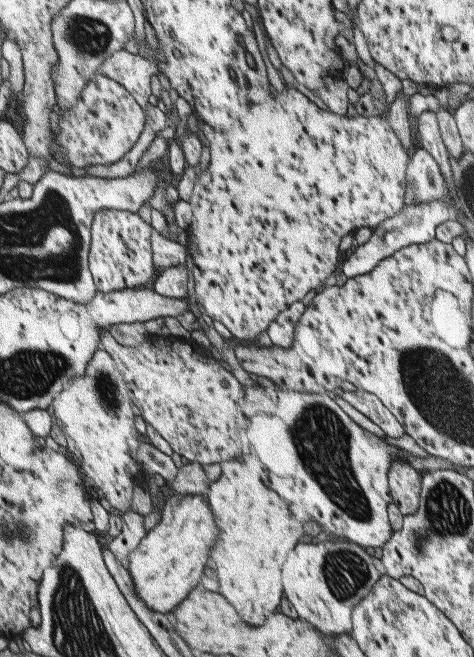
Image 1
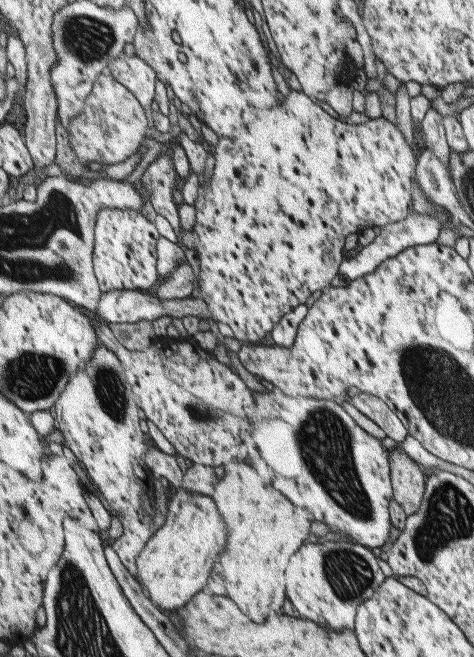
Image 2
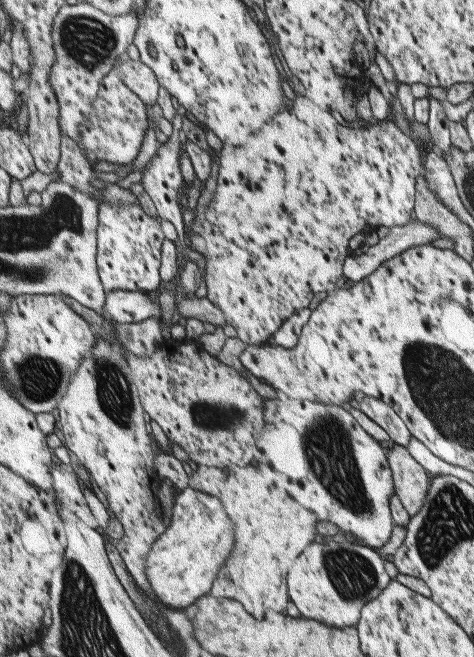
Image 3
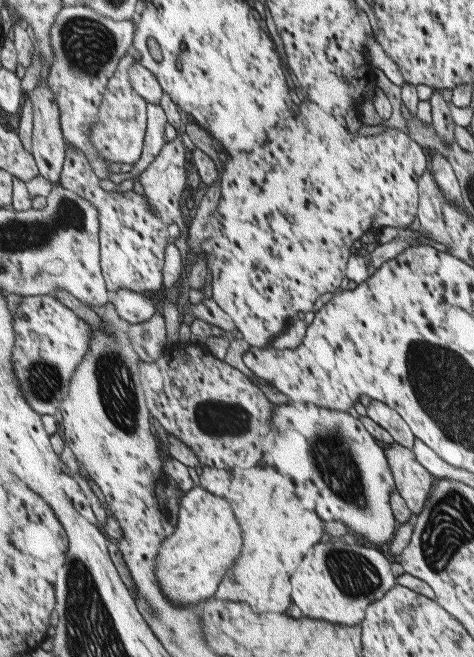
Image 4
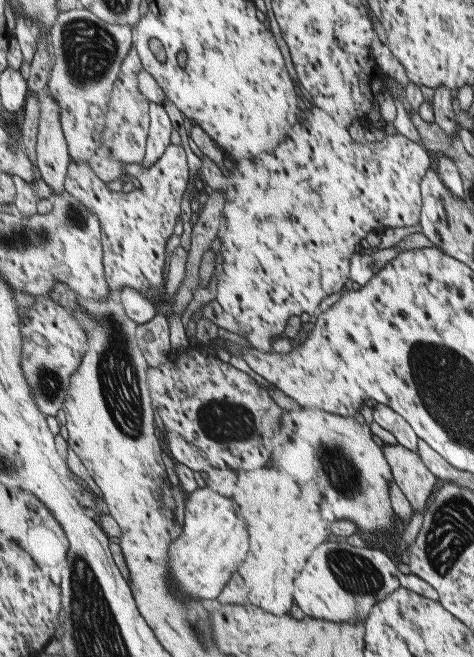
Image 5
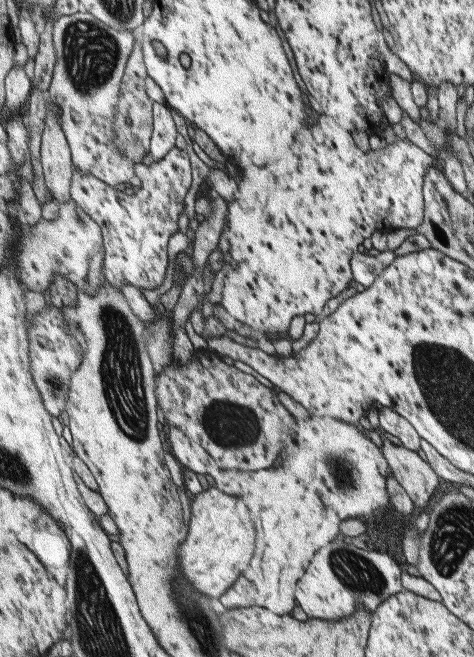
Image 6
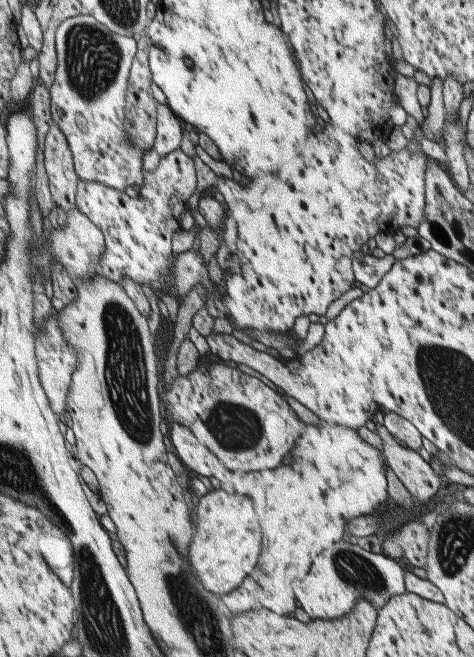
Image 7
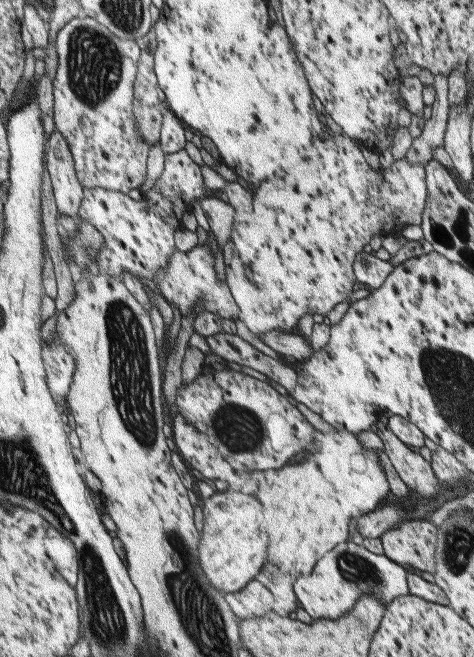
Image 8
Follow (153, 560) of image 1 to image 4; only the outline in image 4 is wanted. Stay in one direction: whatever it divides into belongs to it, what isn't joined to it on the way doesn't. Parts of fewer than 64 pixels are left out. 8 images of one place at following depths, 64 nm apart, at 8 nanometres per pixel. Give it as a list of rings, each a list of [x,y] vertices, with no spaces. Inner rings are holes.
[[[195,485],[186,492],[180,504],[178,527],[171,537],[163,541],[156,556],[156,579],[163,594],[176,605],[196,604],[199,600],[213,597],[222,575],[232,568],[240,552],[243,551],[242,532],[239,521],[233,517],[229,503],[207,489]]]

